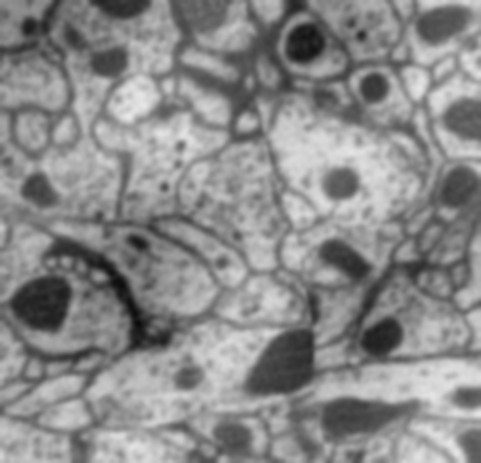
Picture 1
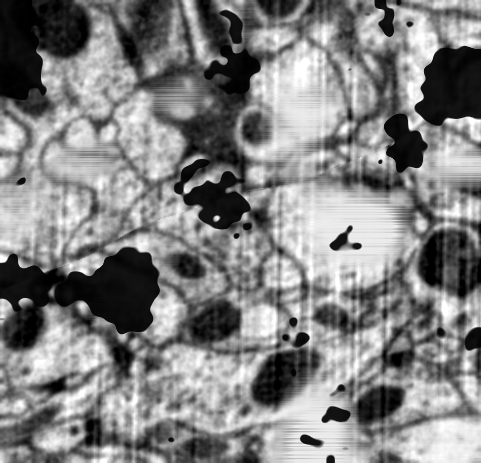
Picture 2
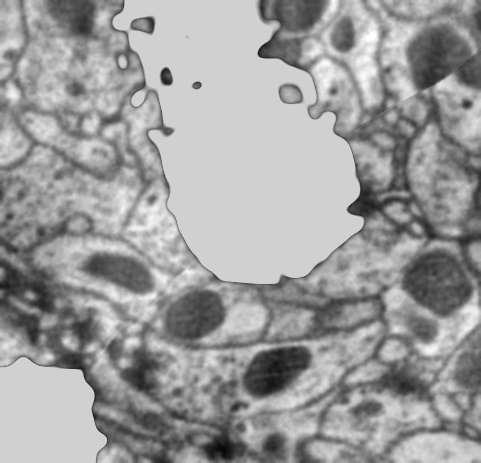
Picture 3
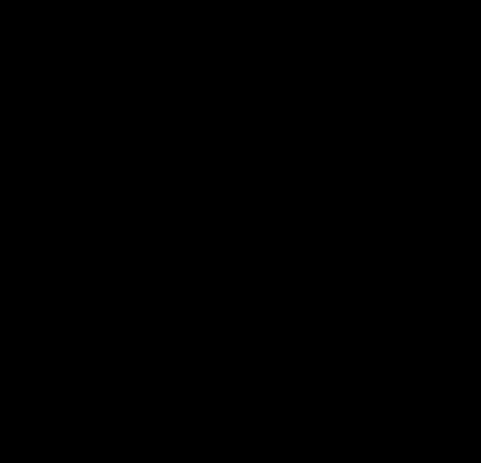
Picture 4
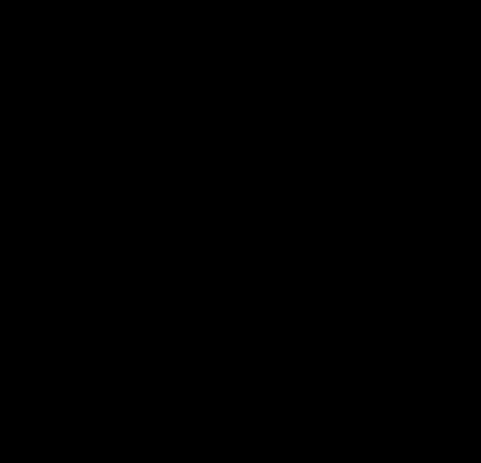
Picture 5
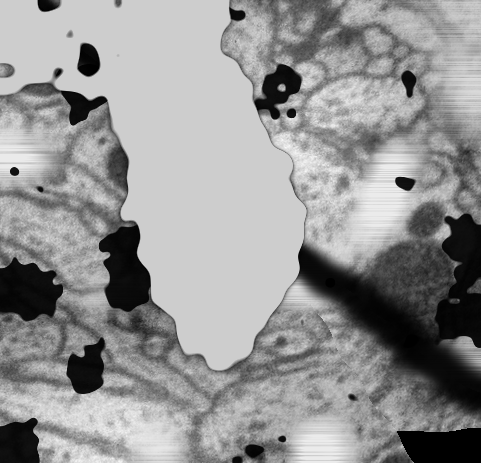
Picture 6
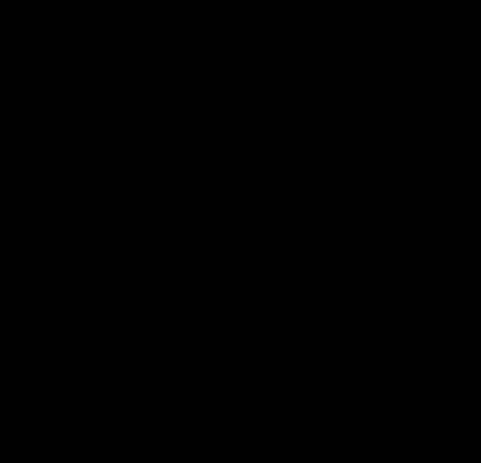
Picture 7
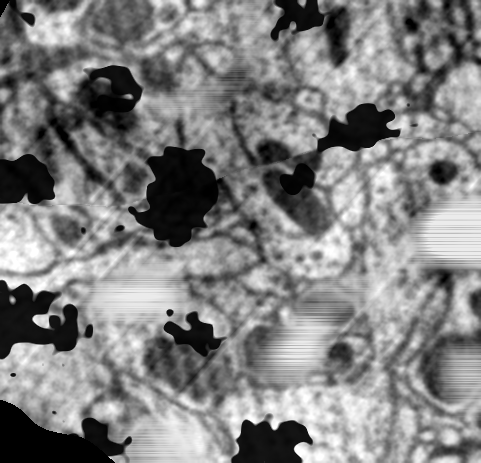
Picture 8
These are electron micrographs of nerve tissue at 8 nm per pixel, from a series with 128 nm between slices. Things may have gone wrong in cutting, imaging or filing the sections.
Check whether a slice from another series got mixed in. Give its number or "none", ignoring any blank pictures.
none

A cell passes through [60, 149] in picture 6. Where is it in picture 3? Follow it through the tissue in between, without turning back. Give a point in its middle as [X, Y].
[22, 205]

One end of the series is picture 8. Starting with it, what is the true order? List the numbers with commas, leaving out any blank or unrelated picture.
8, 6, 3, 2, 1

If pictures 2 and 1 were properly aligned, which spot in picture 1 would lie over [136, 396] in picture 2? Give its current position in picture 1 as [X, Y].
[155, 370]

